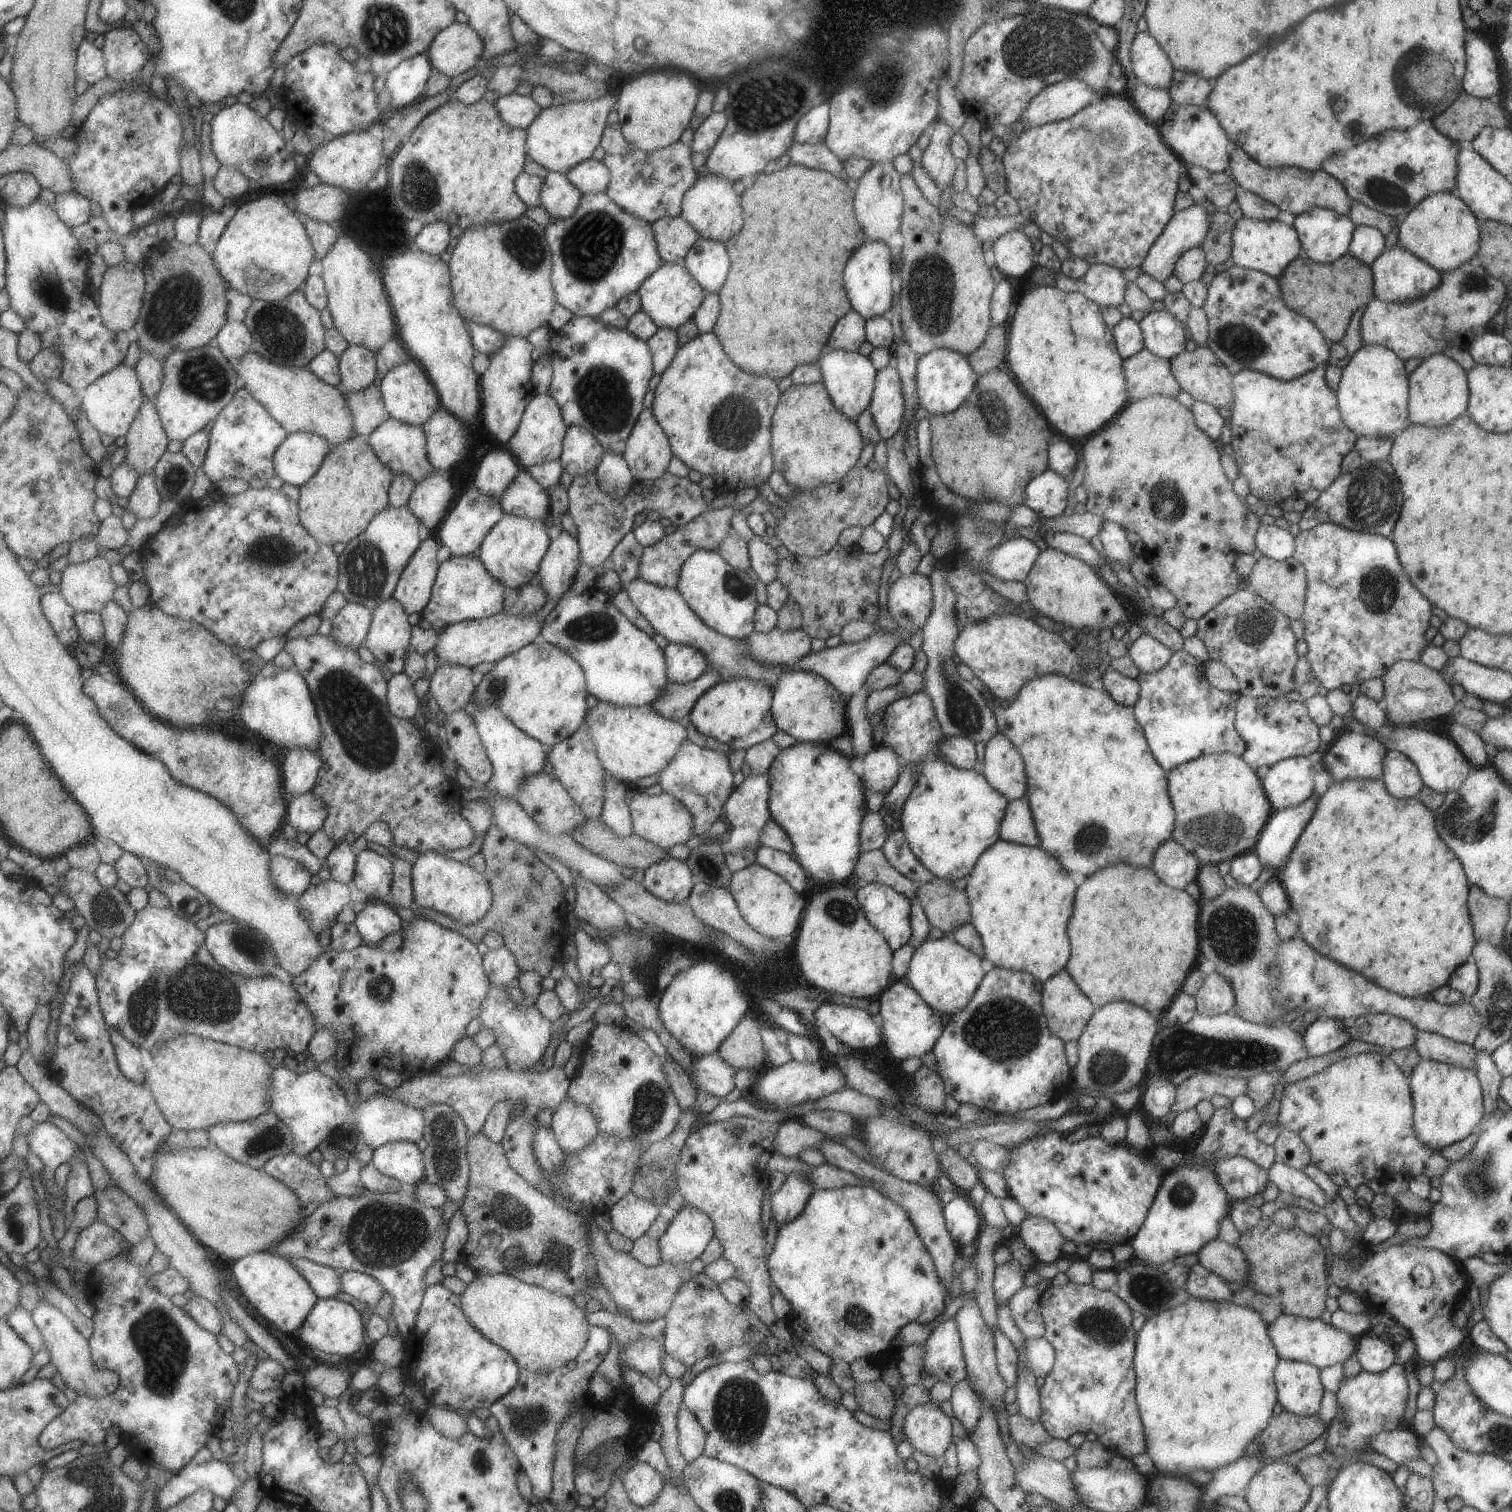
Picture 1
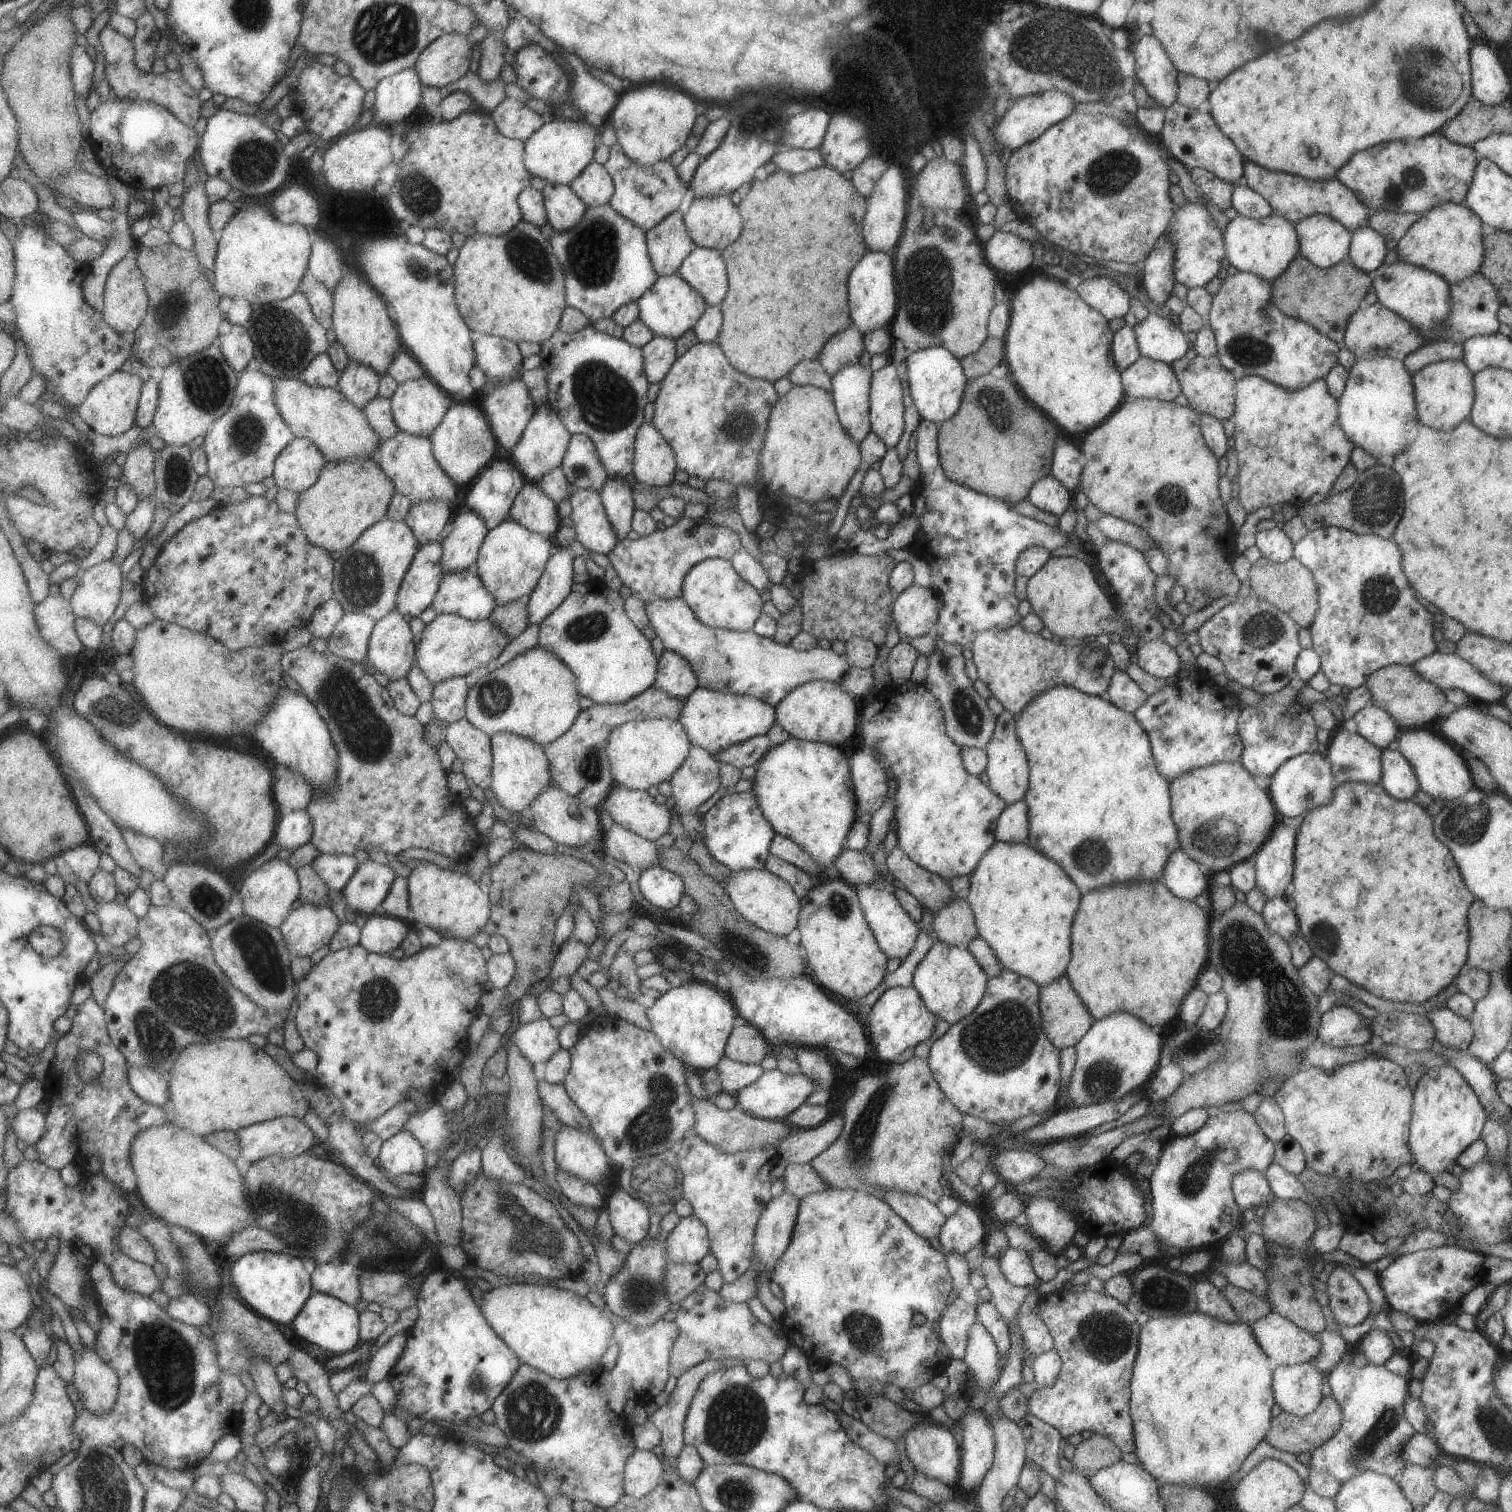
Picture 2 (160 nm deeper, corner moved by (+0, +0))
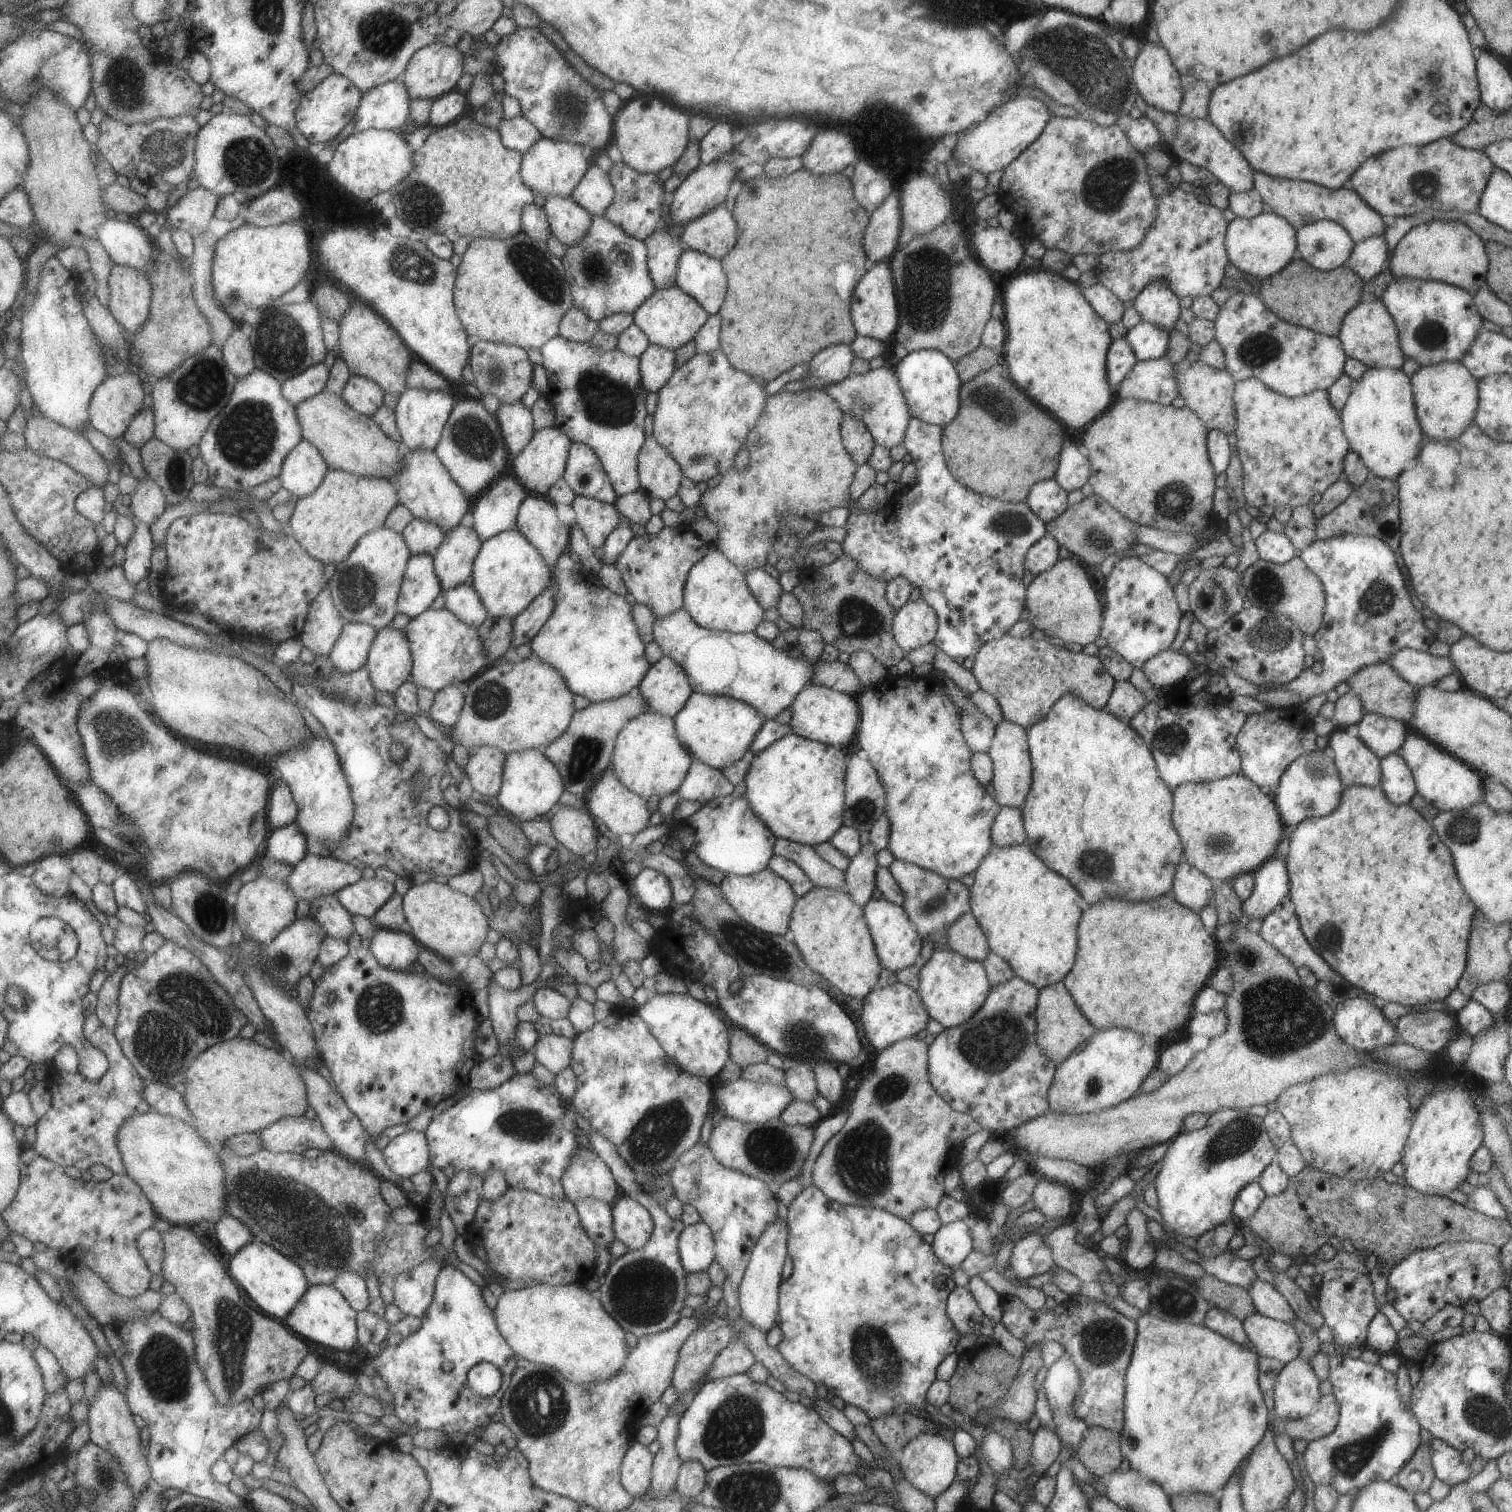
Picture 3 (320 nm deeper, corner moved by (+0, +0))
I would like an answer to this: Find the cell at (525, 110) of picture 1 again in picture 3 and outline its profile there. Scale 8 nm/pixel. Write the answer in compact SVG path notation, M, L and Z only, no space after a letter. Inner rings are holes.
M515 115L513 118L504 119L500 128L505 148L523 154L537 139L540 134L536 128L523 118L523 115Z

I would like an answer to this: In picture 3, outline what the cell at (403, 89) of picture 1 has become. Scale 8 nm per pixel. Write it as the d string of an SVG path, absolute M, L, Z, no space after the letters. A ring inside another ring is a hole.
M397 79L364 94L353 125L357 133L370 129L398 131L409 120L411 107L408 88Z

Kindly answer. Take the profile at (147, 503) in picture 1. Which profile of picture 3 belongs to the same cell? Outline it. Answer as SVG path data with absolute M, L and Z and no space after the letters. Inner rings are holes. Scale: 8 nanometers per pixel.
M135 520L135 534L129 538L122 566L127 578L135 585L143 578L148 578L151 572L152 557L155 552L151 528L145 520Z

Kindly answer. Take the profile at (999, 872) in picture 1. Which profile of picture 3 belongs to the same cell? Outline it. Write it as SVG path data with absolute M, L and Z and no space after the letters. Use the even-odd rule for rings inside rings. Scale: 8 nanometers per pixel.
M1027 843L1023 845L1004 846L1003 848L999 848L998 846L992 844L974 872L975 874L973 874L973 883L970 887L968 887L970 890L970 913L977 921L979 928L984 932L990 951L994 952L997 956L1000 956L1003 960L1005 960L1005 962L1013 969L1015 976L1023 979L1029 984L1032 984L1035 988L1042 989L1046 986L1062 981L1063 977L1073 966L1075 960L1075 948L1077 948L1076 930L1082 913L1079 909L1079 905L1077 905L1079 902L1081 902L1082 896L1077 892L1077 890L1075 890L1075 887L1060 874L1049 870L1049 868L1042 863L1042 860L1037 858L1037 856L1031 852L1031 849L1028 847Z

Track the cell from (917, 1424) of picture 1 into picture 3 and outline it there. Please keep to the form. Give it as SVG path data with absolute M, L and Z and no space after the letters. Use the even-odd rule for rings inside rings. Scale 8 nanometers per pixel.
M920 1433L909 1440L898 1453L897 1465L905 1480L923 1492L925 1496L935 1499L940 1496L955 1481L957 1462L960 1458L955 1453L951 1440L942 1438L937 1433Z

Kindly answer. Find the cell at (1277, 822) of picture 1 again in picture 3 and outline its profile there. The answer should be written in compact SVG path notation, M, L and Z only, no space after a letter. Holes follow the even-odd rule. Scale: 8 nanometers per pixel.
M1273 856L1262 863L1252 875L1253 892L1242 901L1240 907L1248 920L1263 920L1277 905L1287 904L1289 883L1284 858Z

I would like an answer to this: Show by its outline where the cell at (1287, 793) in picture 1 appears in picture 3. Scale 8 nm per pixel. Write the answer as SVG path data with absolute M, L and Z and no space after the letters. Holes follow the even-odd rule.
M1322 750L1298 756L1281 773L1278 786L1272 790L1272 798L1279 816L1286 828L1295 827L1298 822L1311 817L1320 817L1338 807L1344 787L1341 784L1333 759L1327 757Z

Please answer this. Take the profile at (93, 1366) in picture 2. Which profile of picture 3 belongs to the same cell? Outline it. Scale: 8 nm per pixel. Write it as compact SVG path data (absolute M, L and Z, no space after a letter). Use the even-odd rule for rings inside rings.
M102 1382L91 1400L91 1409L89 1410L89 1427L91 1428L91 1441L107 1450L123 1468L123 1472L129 1476L129 1484L133 1486L133 1492L139 1494L145 1492L149 1482L154 1482L153 1472L147 1450L141 1444L141 1428L135 1424L135 1416L131 1412L131 1407L125 1395L117 1390L113 1382L105 1384Z

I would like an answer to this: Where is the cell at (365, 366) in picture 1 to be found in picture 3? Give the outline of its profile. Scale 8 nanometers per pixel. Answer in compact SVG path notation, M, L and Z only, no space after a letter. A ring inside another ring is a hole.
M352 374L342 398L357 412L374 417L385 404L385 391L371 378Z

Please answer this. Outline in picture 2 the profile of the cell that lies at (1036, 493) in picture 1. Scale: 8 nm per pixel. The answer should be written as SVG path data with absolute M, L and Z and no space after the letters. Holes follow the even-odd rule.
M1048 475L1031 486L1026 500L1038 510L1058 518L1069 508L1071 496L1061 482Z

